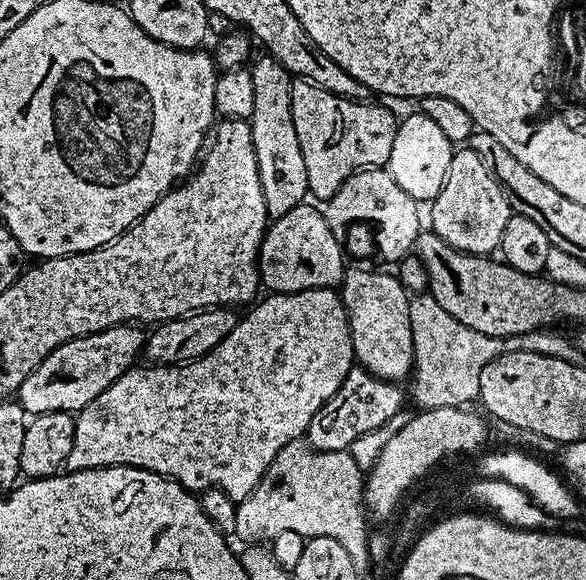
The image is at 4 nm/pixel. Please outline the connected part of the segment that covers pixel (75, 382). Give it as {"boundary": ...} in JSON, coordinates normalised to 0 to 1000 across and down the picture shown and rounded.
{"boundary":[[[237,560],[188,564],[157,578],[111,588],[97,595],[90,609],[77,614],[53,638],[49,650],[43,650],[43,657],[36,657],[29,691],[53,719],[99,709],[131,712],[140,702],[152,698],[159,684],[172,684],[172,678],[179,678],[179,671],[193,664],[193,657],[224,638],[235,621],[230,617],[244,612],[246,590],[247,571]]]}

